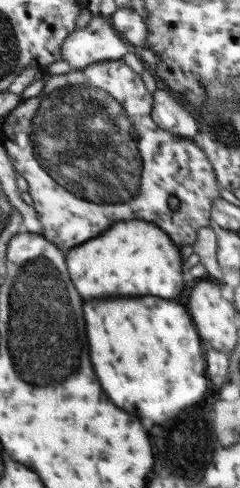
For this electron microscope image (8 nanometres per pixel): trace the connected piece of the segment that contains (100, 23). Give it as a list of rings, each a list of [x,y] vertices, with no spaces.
[[[92,17],[88,25],[71,34],[63,42],[61,50],[62,60],[68,62],[72,70],[82,70],[102,60],[122,60],[127,52],[129,52],[129,46],[119,36],[118,29],[115,29],[113,24],[109,24],[105,18],[99,17]]]

